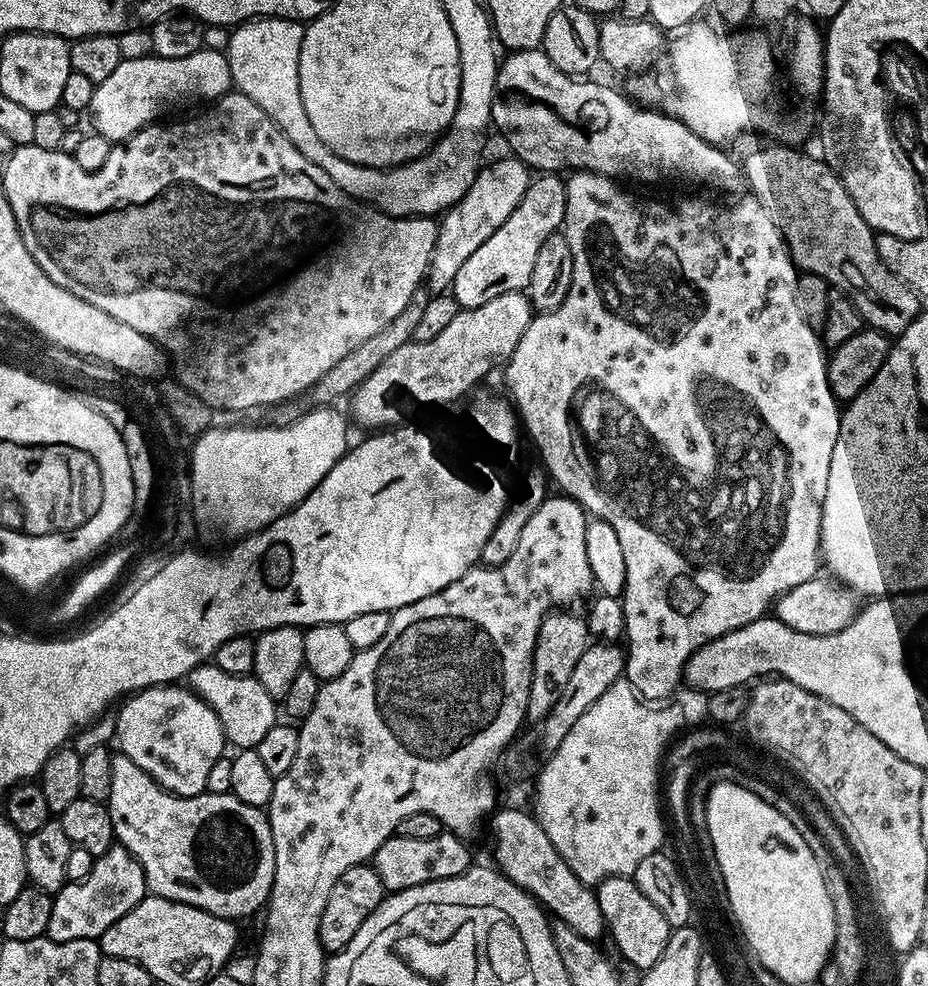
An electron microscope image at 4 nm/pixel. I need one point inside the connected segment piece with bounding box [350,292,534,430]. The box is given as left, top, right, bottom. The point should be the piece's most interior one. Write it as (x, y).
(421, 374)

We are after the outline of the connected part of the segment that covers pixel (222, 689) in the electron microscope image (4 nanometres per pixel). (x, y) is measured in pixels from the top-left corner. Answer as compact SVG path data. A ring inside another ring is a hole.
M205 662L186 677L186 684L191 691L206 701L210 710L214 710L214 714L218 714L224 739L231 747L233 744L233 749L256 749L258 742L262 742L262 737L278 722L277 701L270 694L266 694L266 686L262 686L262 682L258 682L251 674L231 676L215 662Z

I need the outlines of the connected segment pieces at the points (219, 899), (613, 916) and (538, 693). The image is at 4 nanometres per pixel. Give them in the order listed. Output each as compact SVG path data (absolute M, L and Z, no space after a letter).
M123 754L113 755L112 773L110 774L110 794L106 803L108 805L108 813L110 814L110 822L114 826L115 843L119 847L126 849L140 863L144 871L144 883L151 895L189 904L195 908L206 910L215 916L220 916L223 920L231 920L233 922L239 921L239 916L252 916L259 908L261 911L267 905L268 895L272 889L274 874L276 873L276 859L274 858L274 838L270 830L268 813L265 809L246 806L246 802L242 802L232 795L231 792L214 794L205 790L199 792L196 796L176 796L172 792L166 791L157 780L150 778L150 774L146 774L146 770L142 770L142 766L138 766L138 762L134 762Z
M605 875L600 885L595 885L594 891L598 898L598 906L602 910L602 918L607 935L612 935L616 948L639 970L646 970L662 958L662 950L666 950L669 927L666 918L662 918L662 910L638 890L632 876Z
M556 610L544 617L532 655L532 677L530 678L527 714L529 721L544 720L546 714L554 710L562 690L566 690L566 682L570 682L570 673L578 663L578 658L582 658L589 643L588 621L583 615L575 616L572 610Z

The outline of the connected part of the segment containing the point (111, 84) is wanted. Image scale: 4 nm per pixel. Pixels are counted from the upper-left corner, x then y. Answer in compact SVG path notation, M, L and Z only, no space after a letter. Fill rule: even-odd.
M206 47L194 54L186 54L186 58L162 58L153 54L123 60L106 82L96 86L90 117L96 127L93 129L107 140L129 140L138 130L157 123L163 112L180 108L187 100L214 101L233 88L227 55Z

